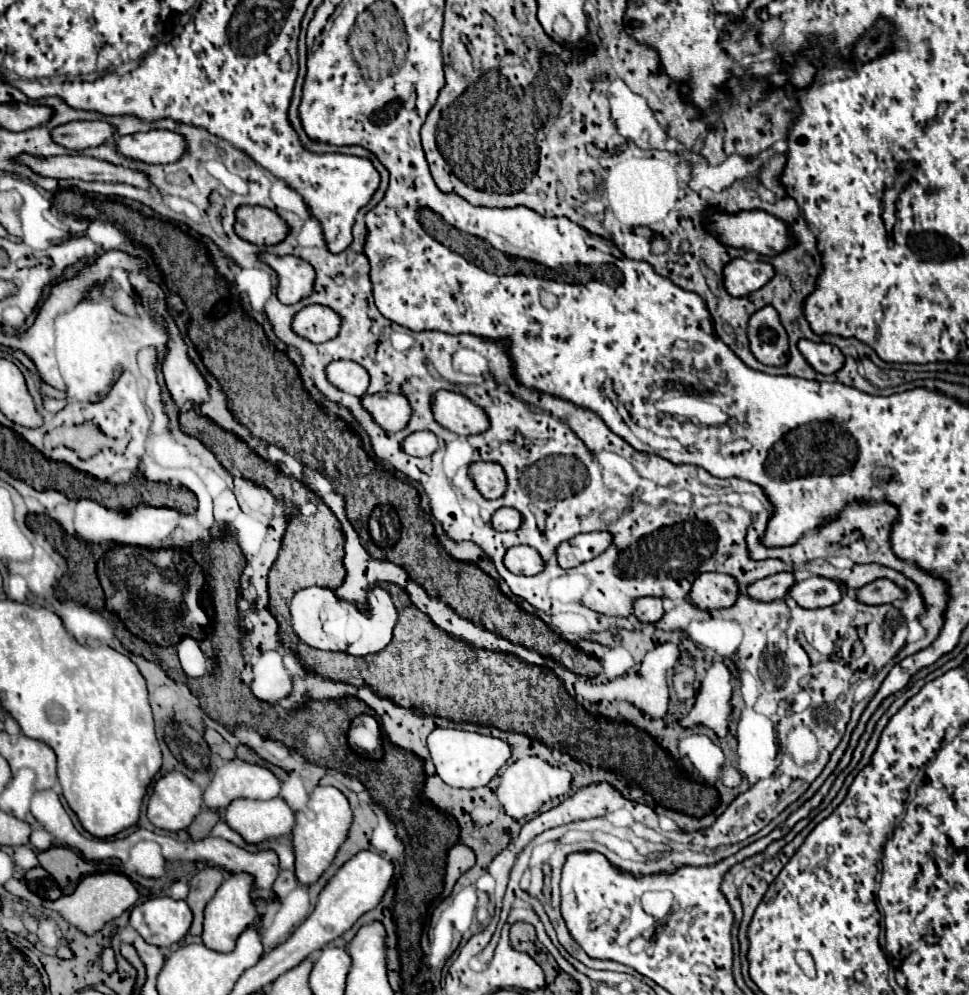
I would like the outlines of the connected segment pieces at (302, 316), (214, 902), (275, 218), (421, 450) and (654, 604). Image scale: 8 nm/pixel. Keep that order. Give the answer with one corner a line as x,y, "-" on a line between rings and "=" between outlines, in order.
304,306
300,312
296,312
292,330
298,336
318,344
336,336
336,330
340,330
340,318
336,318
336,314
332,314
332,310
326,306
=
232,874
228,876
212,900
206,904
204,910
204,932
202,932
202,944
216,952
232,952
236,946
236,938
256,920
256,908
250,898
252,890
252,876
248,874
=
240,206
236,210
234,232
256,246
270,246
284,240
288,234
286,222
272,210
262,206
=
412,432
402,440
402,452
410,456
430,456
438,448
438,438
428,432
=
638,598
634,600
634,616
640,622
658,622
662,618
662,600
660,598

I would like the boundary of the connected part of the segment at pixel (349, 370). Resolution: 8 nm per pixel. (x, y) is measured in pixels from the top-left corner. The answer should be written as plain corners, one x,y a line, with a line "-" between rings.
336,360
326,366
326,378
342,392
362,396
368,388
368,372
350,360

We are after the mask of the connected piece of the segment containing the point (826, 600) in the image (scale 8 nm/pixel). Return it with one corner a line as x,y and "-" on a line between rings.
810,576
808,580
796,582
788,594
794,598
794,602
802,608
824,608
832,606
840,600
840,586
836,582
822,578
822,576

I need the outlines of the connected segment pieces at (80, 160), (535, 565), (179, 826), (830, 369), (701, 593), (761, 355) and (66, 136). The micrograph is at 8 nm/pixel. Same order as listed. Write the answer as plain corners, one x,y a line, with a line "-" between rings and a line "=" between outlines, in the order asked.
30,154
16,156
16,162
28,166
32,172
44,178
80,178
80,180
98,180
98,182
124,182
136,188
146,188
148,178
142,172
114,166
96,158
88,158
82,154
74,156
48,156
38,158
=
530,546
508,548
504,554
504,566
514,574
524,574
524,576
538,574
544,568
544,564
540,562
540,554
536,554
536,550
532,550
=
182,772
162,776
148,800
148,820
170,832
184,830
202,810
202,790
=
800,340
798,348
804,354
804,358
812,364
812,368
820,374
836,374
844,366
844,354
834,344
=
708,572
696,578
688,598
700,610
728,608
738,598
738,586
736,586
736,580
728,574
=
772,306
752,314
748,324
750,348
756,360
768,366
784,366
790,358
788,336
=
68,122
50,130
50,136
56,144
78,152
104,142
114,144
112,126
106,122

